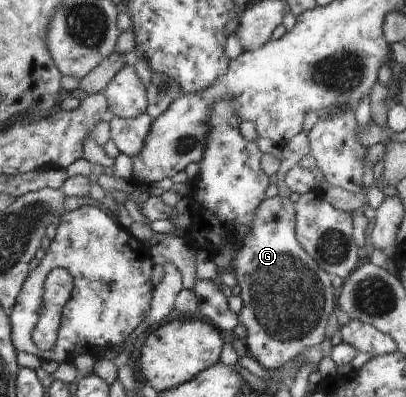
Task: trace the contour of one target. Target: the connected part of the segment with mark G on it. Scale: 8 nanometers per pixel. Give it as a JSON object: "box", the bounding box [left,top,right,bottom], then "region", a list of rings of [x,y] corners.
{"box":[234,197,338,370],"region":[[[272,197],[258,205],[254,211],[256,219],[252,223],[248,239],[238,249],[234,257],[234,275],[242,290],[244,307],[238,314],[240,325],[246,329],[247,352],[266,370],[280,369],[292,357],[300,355],[308,347],[320,346],[325,339],[328,318],[337,309],[338,290],[332,286],[334,277],[320,268],[320,265],[300,247],[296,239],[295,203],[289,197]]]}

